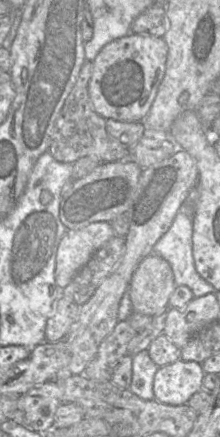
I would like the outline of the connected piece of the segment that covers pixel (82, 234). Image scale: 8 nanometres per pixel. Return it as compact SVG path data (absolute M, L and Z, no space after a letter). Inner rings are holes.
M109 222L92 223L77 230L68 230L56 254L55 281L64 289L107 241L115 237Z

